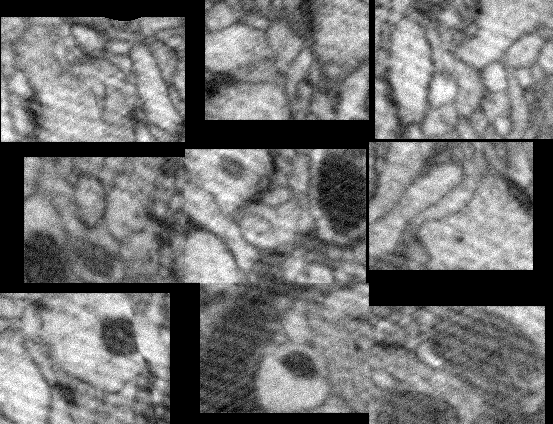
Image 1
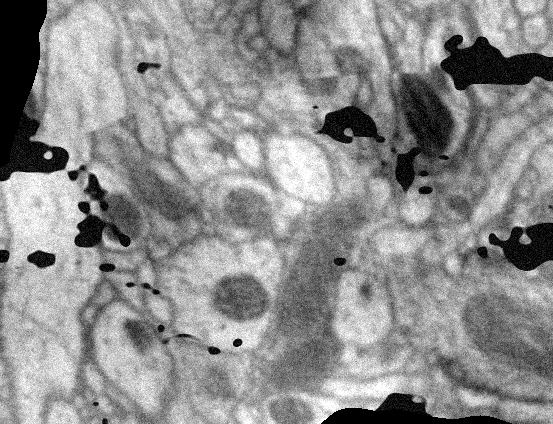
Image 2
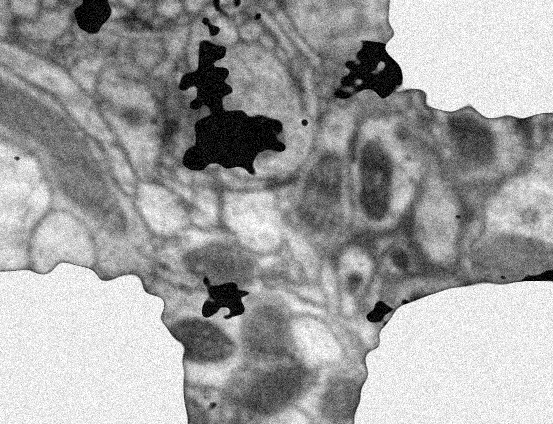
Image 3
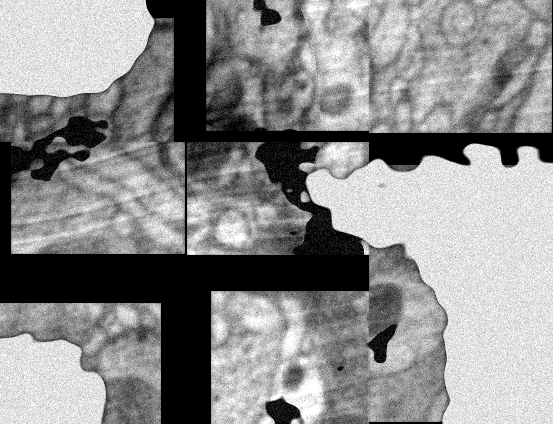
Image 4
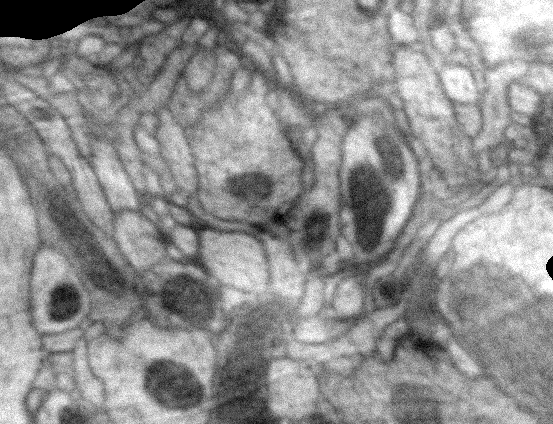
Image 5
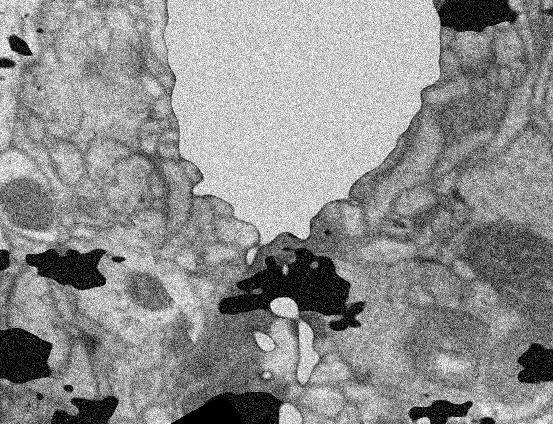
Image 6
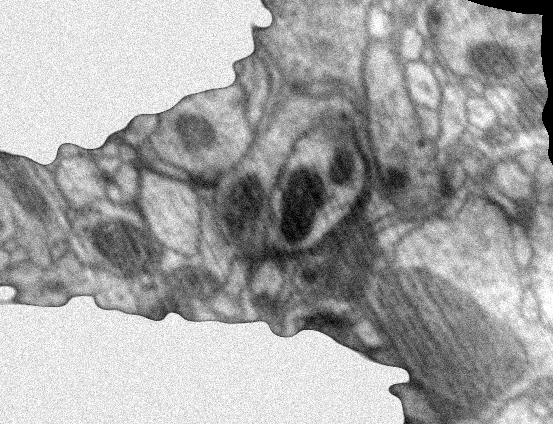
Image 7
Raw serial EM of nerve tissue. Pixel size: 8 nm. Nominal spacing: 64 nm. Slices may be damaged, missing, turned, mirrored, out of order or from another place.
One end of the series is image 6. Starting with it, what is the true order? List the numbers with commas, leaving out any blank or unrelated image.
6, 1, 4, 2, 5, 7, 3

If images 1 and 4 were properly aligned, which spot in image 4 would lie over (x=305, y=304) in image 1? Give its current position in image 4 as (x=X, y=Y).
(x=287, y=310)

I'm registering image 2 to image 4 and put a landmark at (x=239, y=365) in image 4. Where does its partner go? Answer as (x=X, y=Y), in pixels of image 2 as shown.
(x=429, y=287)

